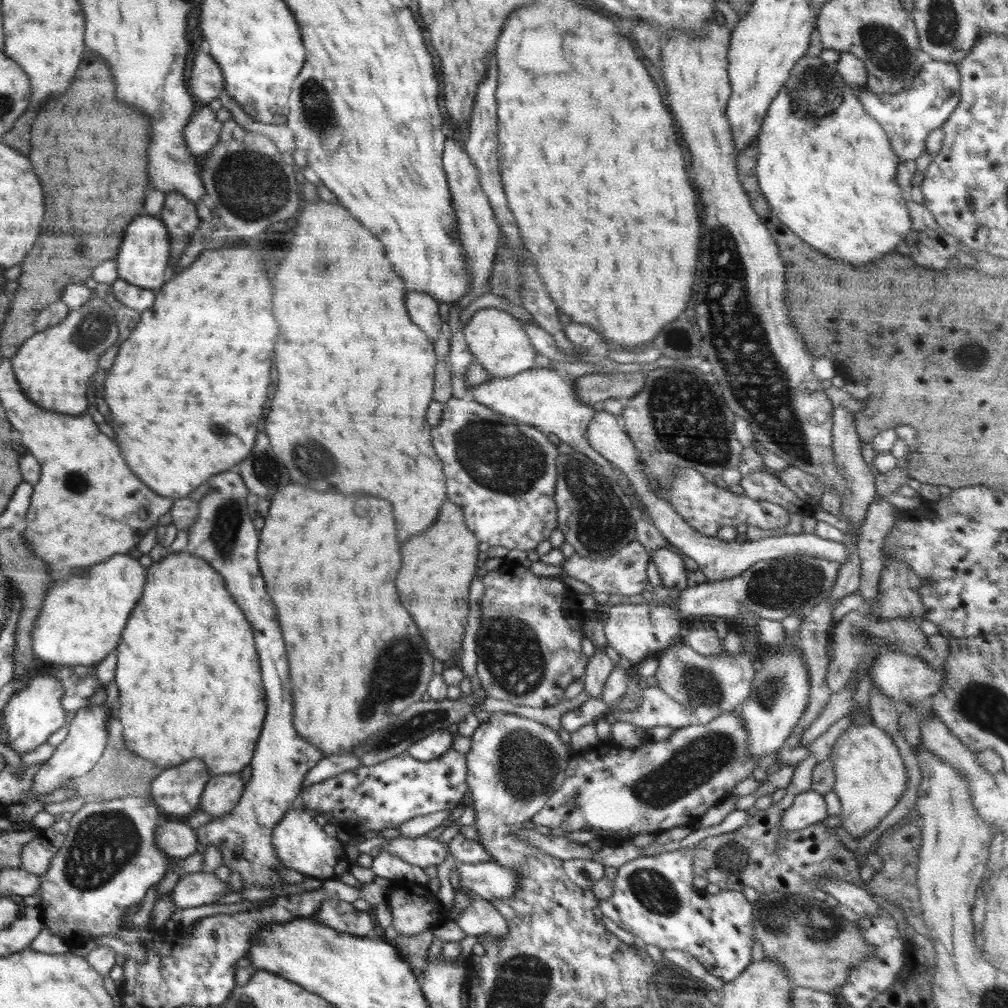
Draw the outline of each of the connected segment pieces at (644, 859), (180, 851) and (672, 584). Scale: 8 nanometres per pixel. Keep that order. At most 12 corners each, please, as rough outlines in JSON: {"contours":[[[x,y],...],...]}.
{"contours":[[[695,848],[623,864],[603,916],[724,983],[752,963],[752,903],[692,880]],[[156,826],[156,848],[170,858],[193,855],[197,829]],[[666,547],[652,550],[664,587],[687,587],[682,557]]]}

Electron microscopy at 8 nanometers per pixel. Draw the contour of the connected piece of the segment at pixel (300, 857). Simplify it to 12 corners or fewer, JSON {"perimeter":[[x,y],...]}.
{"perimeter":[[294,806],[271,834],[286,868],[322,880],[350,872],[353,855]]}

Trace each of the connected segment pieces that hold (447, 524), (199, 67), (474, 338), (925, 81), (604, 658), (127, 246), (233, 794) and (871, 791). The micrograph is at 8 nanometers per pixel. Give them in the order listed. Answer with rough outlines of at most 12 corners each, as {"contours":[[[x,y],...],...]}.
{"contours":[[[447,498],[396,578],[440,665],[462,652],[480,541]],[[196,51],[189,89],[205,105],[223,90],[220,65]],[[494,307],[463,328],[473,358],[493,378],[536,365],[521,322]],[[931,60],[901,92],[854,90],[900,161],[960,100],[956,63]],[[596,646],[582,682],[590,698],[600,699],[616,662]],[[152,215],[129,228],[118,278],[159,290],[172,258],[168,228]],[[238,773],[210,777],[198,809],[228,815],[245,784]],[[872,722],[836,739],[840,826],[862,839],[908,780],[894,740]]]}

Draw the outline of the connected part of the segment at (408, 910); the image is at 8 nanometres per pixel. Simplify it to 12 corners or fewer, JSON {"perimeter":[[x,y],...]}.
{"perimeter":[[422,885],[394,886],[386,901],[400,935],[424,932],[446,918]]}

